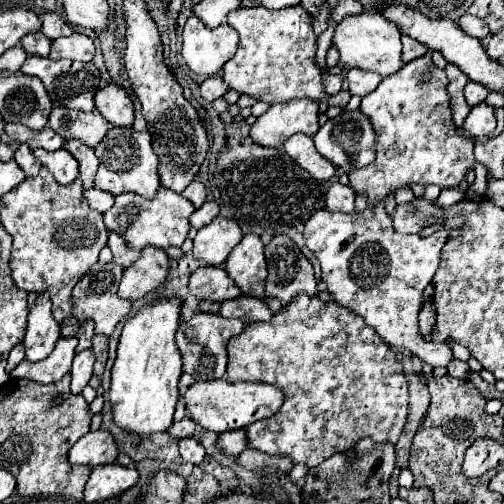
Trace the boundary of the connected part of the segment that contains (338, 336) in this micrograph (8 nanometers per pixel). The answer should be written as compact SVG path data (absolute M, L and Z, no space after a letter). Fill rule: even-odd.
M299 293L295 301L273 315L271 323L245 325L229 345L229 381L267 381L285 391L283 407L269 419L249 425L249 445L269 455L291 455L295 463L317 467L335 453L353 447L359 439L371 437L377 443L397 443L407 421L407 379L399 355L391 351L365 321L335 301L323 303L317 297Z

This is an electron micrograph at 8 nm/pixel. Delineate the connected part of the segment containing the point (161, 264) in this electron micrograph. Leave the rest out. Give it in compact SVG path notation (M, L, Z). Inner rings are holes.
M147 245L141 249L139 261L131 265L131 269L123 269L123 279L119 285L119 297L123 299L139 299L155 291L167 277L167 253L163 249L155 249Z

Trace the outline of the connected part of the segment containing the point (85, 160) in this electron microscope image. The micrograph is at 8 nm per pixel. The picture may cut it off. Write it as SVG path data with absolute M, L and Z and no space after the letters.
M75 139L65 141L63 149L67 149L79 161L79 179L83 181L83 189L91 189L97 167L99 167L99 161L97 161L93 149L83 145L81 141L75 141Z

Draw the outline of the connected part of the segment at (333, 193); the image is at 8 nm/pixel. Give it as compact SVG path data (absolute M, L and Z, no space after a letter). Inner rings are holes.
M333 183L325 195L325 207L329 211L351 213L355 211L353 201L355 201L355 191L349 185L341 185L341 183Z

